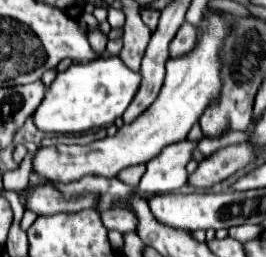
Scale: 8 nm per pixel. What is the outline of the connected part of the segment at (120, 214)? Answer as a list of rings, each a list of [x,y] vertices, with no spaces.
[[[108,209],[100,213],[100,219],[106,229],[116,229],[120,233],[128,233],[136,229],[136,215],[126,209]]]

